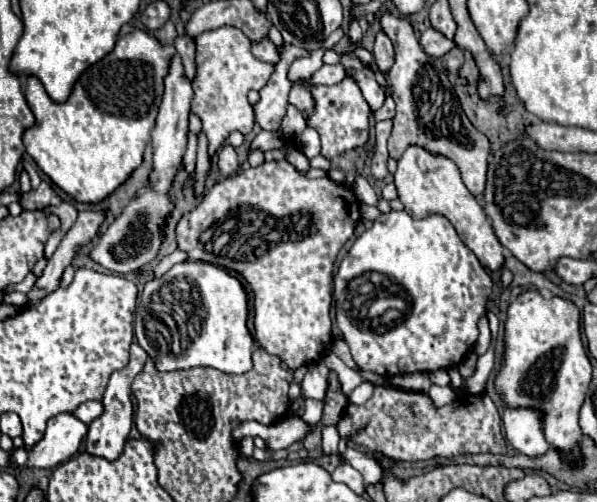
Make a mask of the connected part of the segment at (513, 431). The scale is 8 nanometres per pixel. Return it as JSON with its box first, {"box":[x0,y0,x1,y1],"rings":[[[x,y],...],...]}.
{"box":[503,408,549,458],"rings":[[[505,408],[503,428],[507,442],[525,456],[537,458],[549,450],[543,436],[541,412],[533,408]]]}

